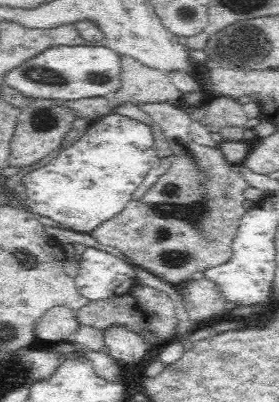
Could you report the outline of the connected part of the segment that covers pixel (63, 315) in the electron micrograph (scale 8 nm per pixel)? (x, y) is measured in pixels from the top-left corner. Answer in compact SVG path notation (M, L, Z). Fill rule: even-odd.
M55 307L38 320L34 326L34 333L36 334L37 341L44 341L47 345L59 342L69 341L71 335L79 330L80 324L76 319L76 313L67 307Z

